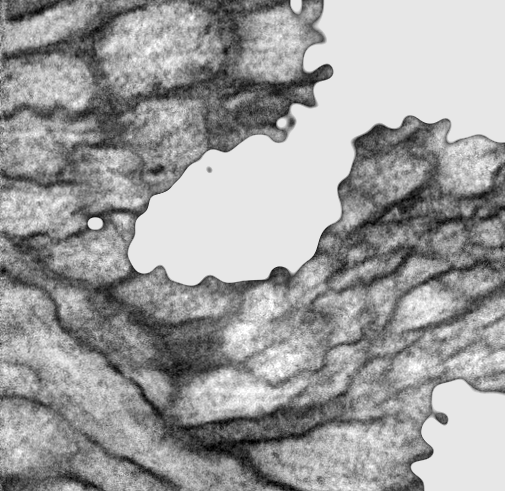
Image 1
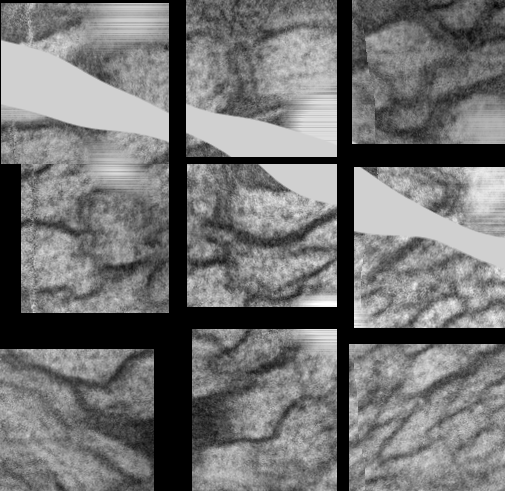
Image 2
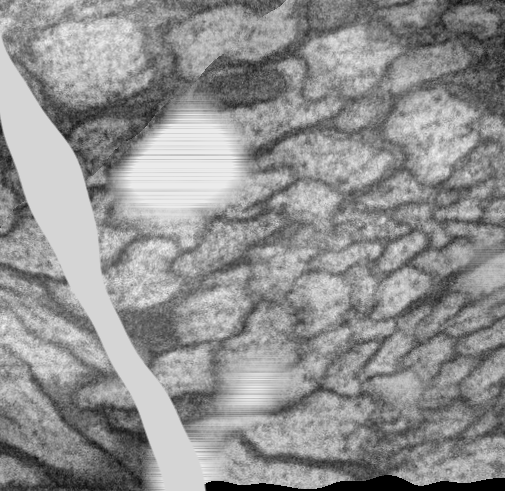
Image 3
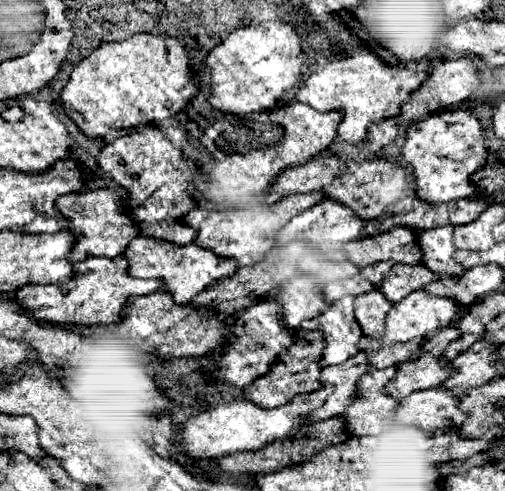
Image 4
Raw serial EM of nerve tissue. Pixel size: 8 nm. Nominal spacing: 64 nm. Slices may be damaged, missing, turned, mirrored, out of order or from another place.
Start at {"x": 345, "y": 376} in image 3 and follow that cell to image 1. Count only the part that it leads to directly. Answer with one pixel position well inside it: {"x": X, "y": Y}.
{"x": 364, "y": 401}

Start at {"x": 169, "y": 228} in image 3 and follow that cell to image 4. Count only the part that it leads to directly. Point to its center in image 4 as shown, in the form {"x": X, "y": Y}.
{"x": 187, "y": 270}

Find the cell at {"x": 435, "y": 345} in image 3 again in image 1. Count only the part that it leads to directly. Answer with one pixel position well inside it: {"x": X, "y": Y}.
{"x": 471, "y": 364}

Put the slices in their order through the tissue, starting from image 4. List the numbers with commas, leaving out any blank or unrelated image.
4, 1, 2, 3

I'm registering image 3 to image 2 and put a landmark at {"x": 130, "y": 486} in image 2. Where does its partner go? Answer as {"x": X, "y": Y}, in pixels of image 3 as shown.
{"x": 103, "y": 382}

